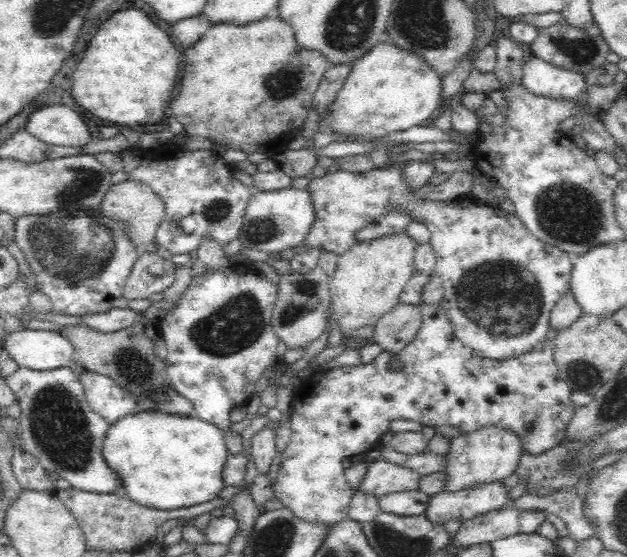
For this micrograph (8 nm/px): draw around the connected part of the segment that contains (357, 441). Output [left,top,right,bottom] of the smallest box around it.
[273,303,576,525]

